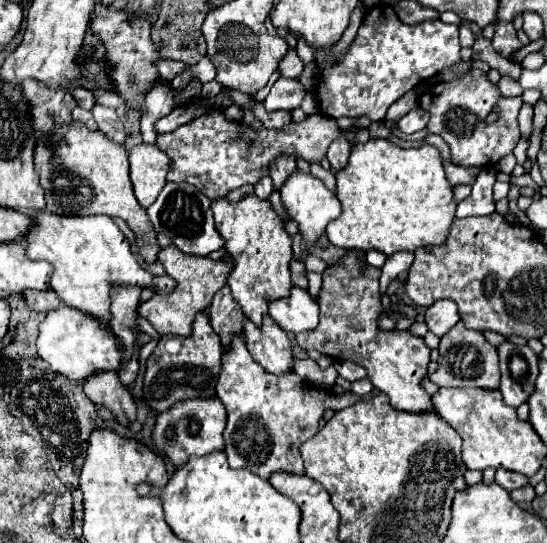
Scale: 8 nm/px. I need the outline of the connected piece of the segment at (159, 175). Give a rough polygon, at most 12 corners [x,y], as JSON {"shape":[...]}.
{"shape":[[154,144],[130,150],[130,178],[142,208],[156,200],[170,158]]}

